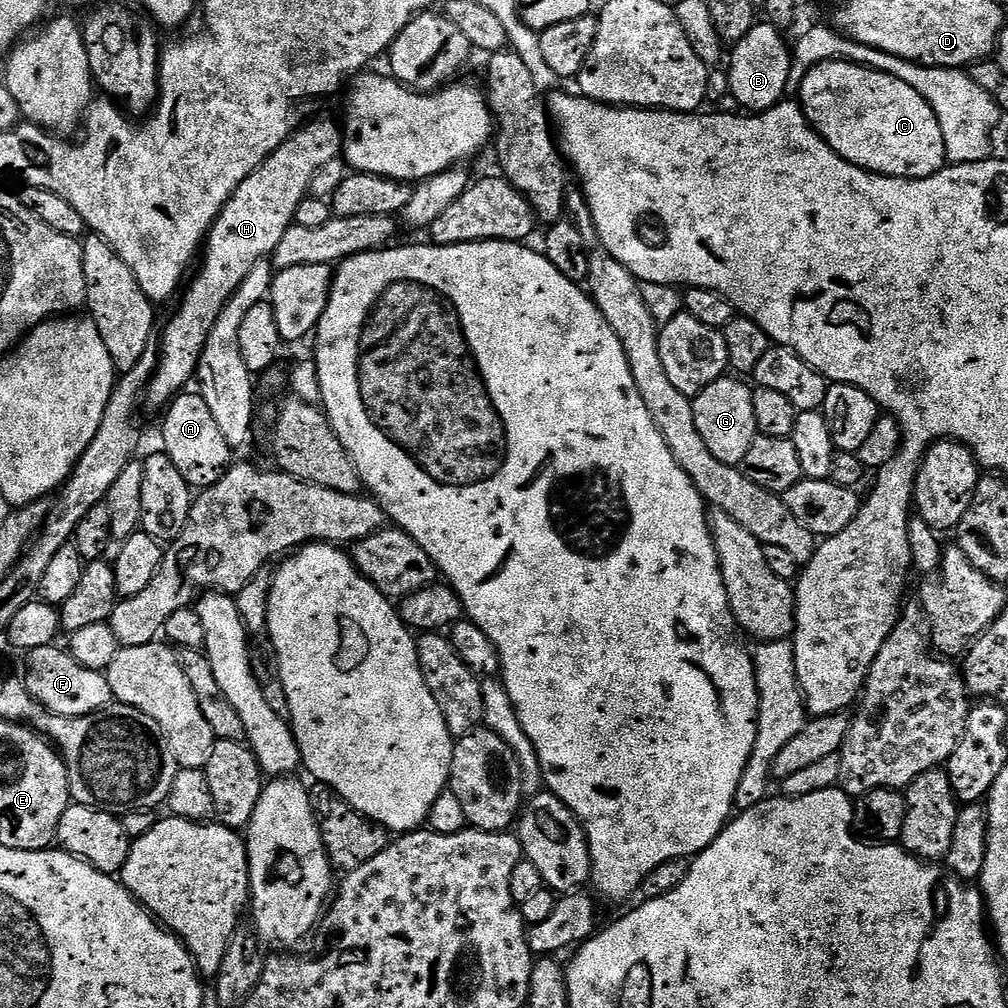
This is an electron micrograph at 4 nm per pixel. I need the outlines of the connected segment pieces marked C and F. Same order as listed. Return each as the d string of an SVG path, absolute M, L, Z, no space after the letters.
M841 58L827 60L808 69L798 88L798 103L813 130L854 166L865 168L867 172L877 172L880 176L903 180L930 178L939 168L945 167L948 155L942 142L942 126L938 126L934 110L930 110L926 98L922 98L914 86L906 86L906 82L866 64L853 64Z
M51 644L27 653L28 673L22 676L24 685L36 702L54 716L85 716L113 703L110 682L104 672L90 670L72 657L63 647Z

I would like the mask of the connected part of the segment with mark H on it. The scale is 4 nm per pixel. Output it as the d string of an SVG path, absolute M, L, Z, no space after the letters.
M316 119L301 123L294 135L286 138L286 142L282 142L282 146L278 146L278 150L274 150L274 154L262 162L262 166L253 170L246 182L242 182L242 186L230 194L226 206L213 222L202 248L200 269L192 285L183 289L184 297L182 292L180 305L169 318L160 344L158 340L156 372L143 398L143 403L150 411L159 413L167 409L191 385L188 383L197 375L206 338L210 338L210 330L214 330L218 314L222 314L226 302L230 302L234 290L242 286L250 270L254 270L260 260L271 257L278 242L282 242L286 235L286 230L296 223L298 205L310 195L308 187L310 182L314 182L314 174L318 174L318 169L326 166L326 162L341 155L341 125L337 121L335 124L332 120Z

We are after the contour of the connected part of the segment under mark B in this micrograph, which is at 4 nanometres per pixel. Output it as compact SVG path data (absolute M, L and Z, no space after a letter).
M757 22L731 49L732 65L727 65L731 99L741 104L741 109L755 114L773 108L785 99L784 92L792 80L792 52L784 45L781 29L771 22Z

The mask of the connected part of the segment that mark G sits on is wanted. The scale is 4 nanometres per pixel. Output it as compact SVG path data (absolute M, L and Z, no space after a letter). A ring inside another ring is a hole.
M725 374L719 380L710 382L706 390L699 392L692 400L694 410L694 426L698 434L702 434L702 442L706 442L706 450L718 458L718 462L739 466L746 458L746 450L757 438L753 389L743 384L743 379L733 378ZM736 379L736 380L731 380Z

